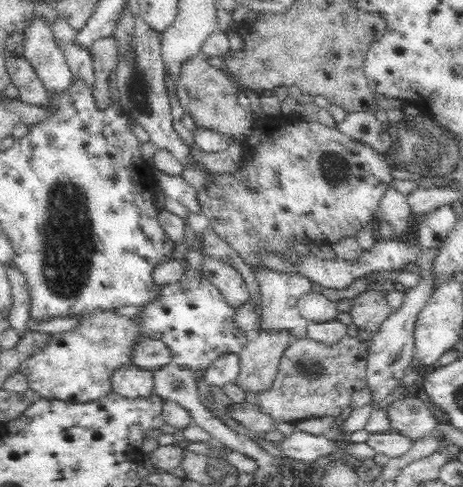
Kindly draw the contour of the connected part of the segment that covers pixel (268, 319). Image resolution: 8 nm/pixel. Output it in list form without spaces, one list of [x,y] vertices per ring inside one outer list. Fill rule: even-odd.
[[[264,266],[255,270],[255,274],[261,289],[261,296],[263,296],[263,313],[261,313],[261,326],[263,326],[263,330],[287,329],[294,337],[307,337],[308,330],[306,326],[308,323],[301,317],[296,306],[301,295],[312,292],[311,283],[301,275],[278,273]]]

